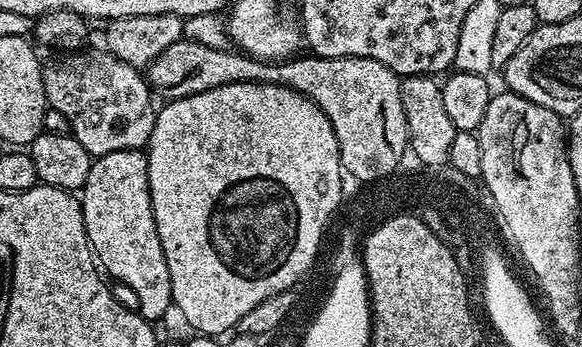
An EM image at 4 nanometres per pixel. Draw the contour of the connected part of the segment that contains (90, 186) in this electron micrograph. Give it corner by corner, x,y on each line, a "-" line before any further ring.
121,151
97,156
88,169
88,181
82,186
80,202
90,249
101,270
115,284
123,283
138,298
139,315
151,321
162,319
168,305
174,302
172,277
168,277
168,261
164,261
164,249
156,233
145,154

